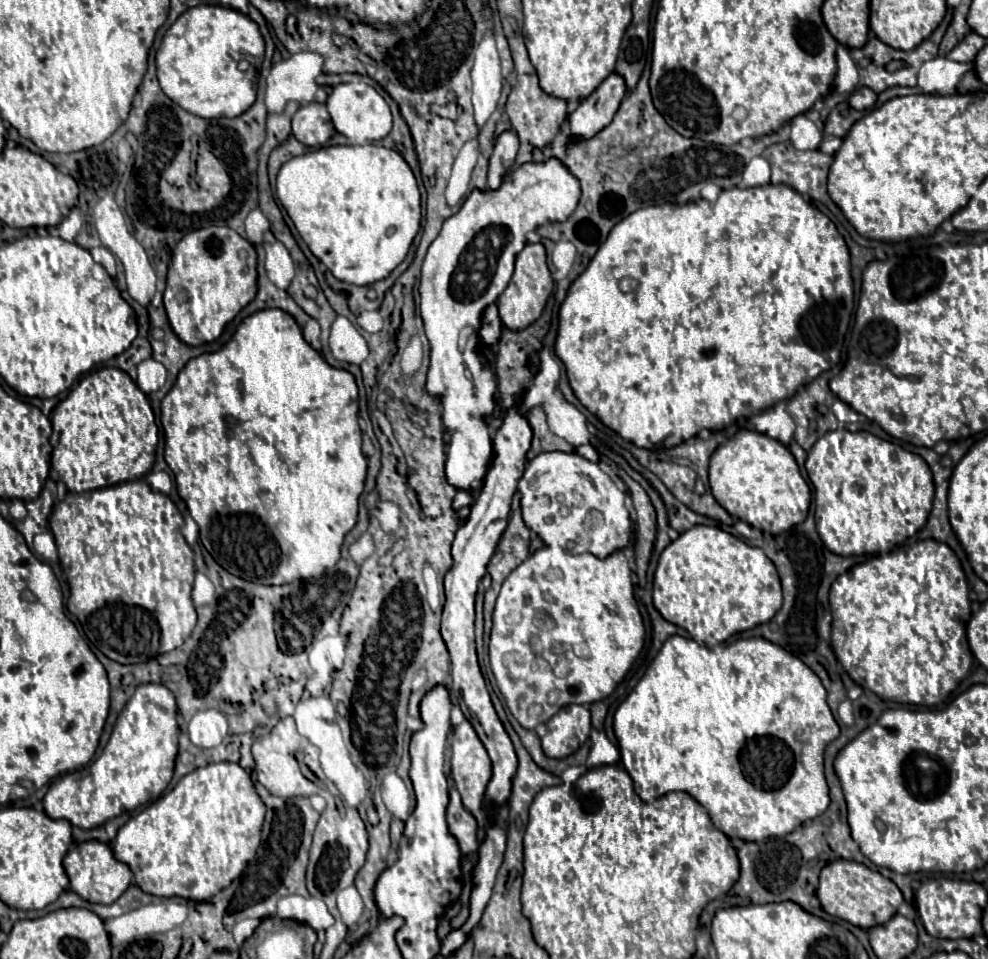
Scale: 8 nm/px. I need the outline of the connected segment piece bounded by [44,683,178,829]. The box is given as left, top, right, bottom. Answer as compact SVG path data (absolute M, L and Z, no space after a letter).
M162 683L138 685L134 695L128 699L122 713L118 715L112 737L110 737L108 745L104 747L102 755L96 761L92 761L90 765L82 767L80 771L72 771L72 773L58 777L50 785L50 789L44 797L46 815L52 819L68 819L72 825L78 825L82 829L92 829L92 827L98 827L104 821L120 815L122 811L132 811L138 805L146 805L148 801L158 799L174 775L174 761L178 755L178 721L176 721L176 717L178 717L176 697L166 685L162 685Z

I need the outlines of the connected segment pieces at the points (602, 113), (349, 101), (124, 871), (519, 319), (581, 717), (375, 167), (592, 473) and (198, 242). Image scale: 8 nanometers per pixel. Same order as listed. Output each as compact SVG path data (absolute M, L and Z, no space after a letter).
M616 73L606 77L600 87L580 101L578 109L568 117L568 135L572 141L586 141L600 133L618 111L626 95L624 79Z
M342 83L336 85L326 101L328 113L332 117L334 129L348 137L354 143L370 143L370 141L380 141L384 139L390 129L392 129L392 115L388 103L382 99L382 95L366 85L366 83Z
M84 841L84 843L72 845L68 855L64 857L64 869L70 879L72 891L76 891L82 899L90 903L104 903L104 905L114 903L134 879L130 867L114 857L110 845L100 841Z
M542 243L526 245L516 257L516 269L514 269L514 275L512 275L508 287L496 301L502 325L512 331L520 331L520 329L526 329L528 325L532 325L532 321L536 321L542 315L546 301L552 295L552 289L554 289L554 281L550 277L548 265L546 265L544 245Z
M566 705L548 723L542 749L548 757L566 757L574 753L590 735L590 711L586 705Z
M378 145L320 147L286 161L277 175L276 197L310 251L332 275L360 287L386 279L406 259L422 219L422 197L412 169L400 153Z
M548 451L536 455L528 461L518 491L522 493L524 523L546 545L566 549L566 543L574 543L574 553L586 551L596 557L606 557L630 543L632 521L624 507L626 493L596 463L578 453Z
M204 227L188 233L174 249L168 265L164 307L172 329L186 345L210 343L226 323L256 295L254 245L230 227Z

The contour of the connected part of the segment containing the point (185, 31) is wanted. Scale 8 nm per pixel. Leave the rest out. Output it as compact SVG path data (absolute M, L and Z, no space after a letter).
M196 5L166 31L156 53L156 71L162 91L188 113L204 119L234 118L256 99L254 77L250 69L240 71L238 63L258 57L264 57L264 39L252 19L222 5Z

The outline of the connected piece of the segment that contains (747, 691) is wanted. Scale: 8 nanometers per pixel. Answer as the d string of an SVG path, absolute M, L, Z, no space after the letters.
M680 635L668 637L664 641L660 653L654 657L650 667L646 669L644 677L638 681L638 685L632 689L632 693L616 709L614 733L618 739L624 769L632 777L634 791L640 795L642 801L650 801L650 799L660 797L670 791L686 791L696 801L700 801L700 805L708 811L716 829L720 829L728 837L738 837L744 841L762 841L766 837L784 837L784 835L792 833L796 827L800 827L804 821L822 815L830 805L828 785L824 779L824 749L830 741L834 741L840 735L840 727L826 703L826 689L822 687L816 673L810 667L806 667L798 657L790 655L780 645L774 645L762 637L738 639L726 647L718 647L718 649L710 649L706 645L696 643L694 639L686 639Z

